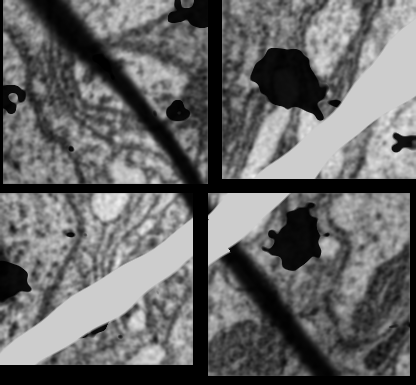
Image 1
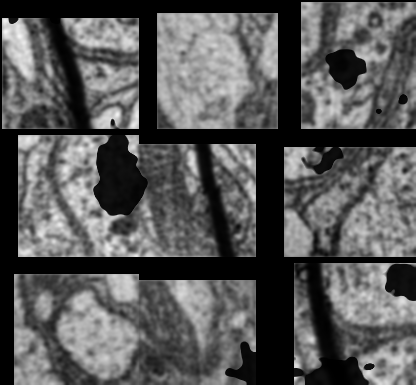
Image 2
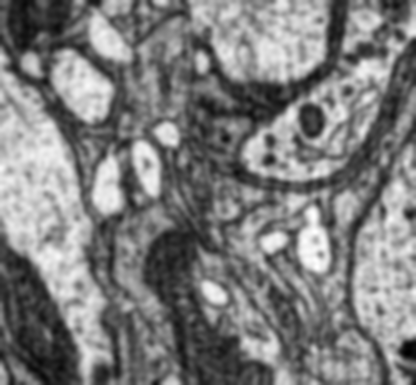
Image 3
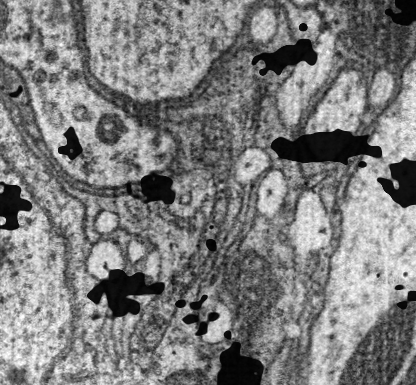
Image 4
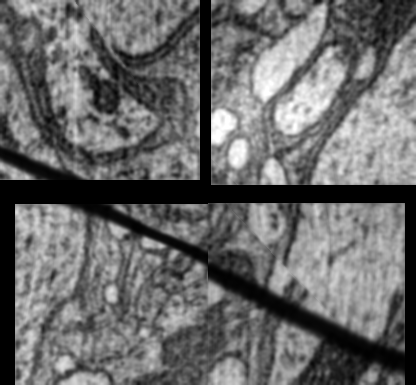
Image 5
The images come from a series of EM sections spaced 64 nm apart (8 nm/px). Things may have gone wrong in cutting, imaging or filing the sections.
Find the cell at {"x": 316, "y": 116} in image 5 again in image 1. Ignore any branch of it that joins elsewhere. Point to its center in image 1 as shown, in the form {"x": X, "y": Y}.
{"x": 328, "y": 35}

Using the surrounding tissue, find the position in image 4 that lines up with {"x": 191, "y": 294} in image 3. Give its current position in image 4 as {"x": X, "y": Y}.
{"x": 238, "y": 326}

